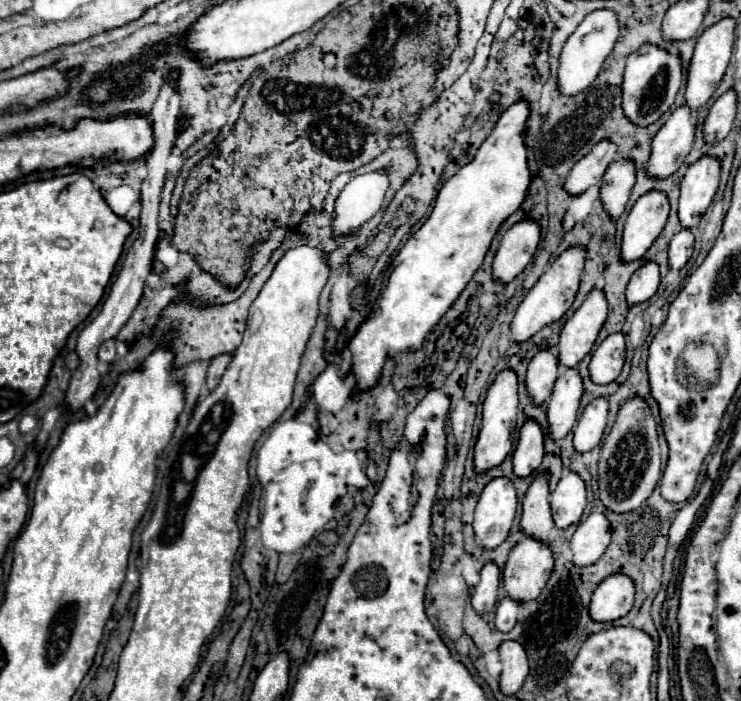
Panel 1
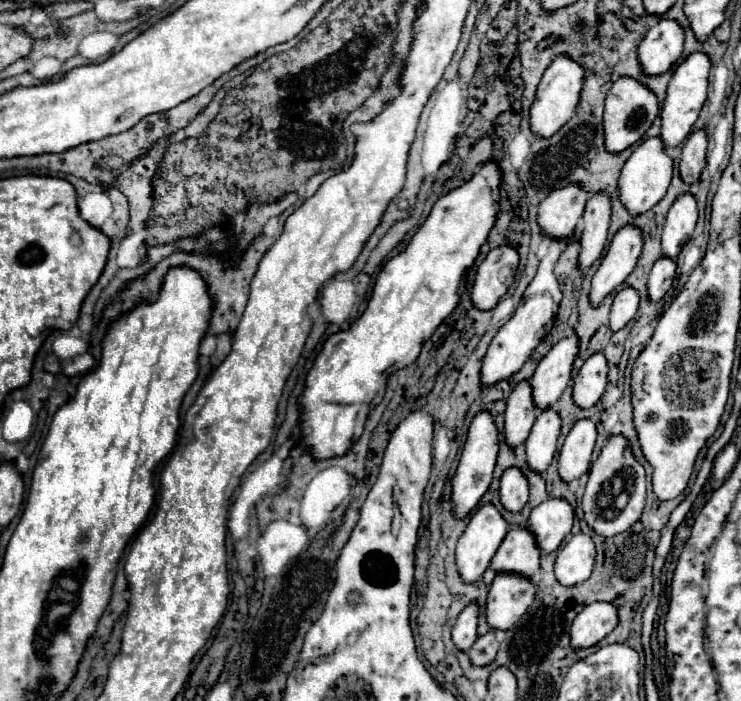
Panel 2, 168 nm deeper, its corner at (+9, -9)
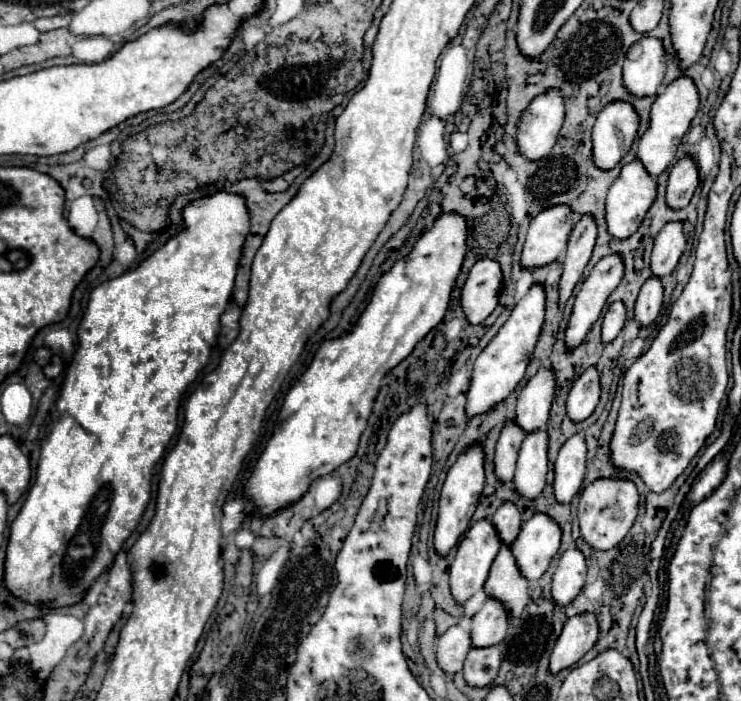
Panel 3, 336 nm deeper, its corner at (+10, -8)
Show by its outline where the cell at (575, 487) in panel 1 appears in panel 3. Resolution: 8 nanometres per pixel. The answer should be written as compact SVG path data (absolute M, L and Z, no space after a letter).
M534 513L524 521L516 541L512 543L512 553L520 571L526 579L540 579L550 565L550 559L560 549L560 525L546 513Z

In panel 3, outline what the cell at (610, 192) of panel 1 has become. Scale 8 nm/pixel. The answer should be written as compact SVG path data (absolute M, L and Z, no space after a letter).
M588 213L582 215L576 221L572 235L568 239L568 251L564 257L564 273L560 279L560 305L568 301L576 283L580 281L582 271L588 265L592 249L596 245L596 237L598 237L598 225L594 217Z

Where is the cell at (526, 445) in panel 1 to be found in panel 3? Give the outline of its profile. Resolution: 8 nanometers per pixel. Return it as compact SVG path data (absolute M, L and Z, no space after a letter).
M506 501L498 507L498 511L492 515L490 519L494 523L494 527L500 531L500 539L504 539L506 545L512 543L512 539L516 539L518 531L520 531L520 513L516 509L516 505L512 501Z

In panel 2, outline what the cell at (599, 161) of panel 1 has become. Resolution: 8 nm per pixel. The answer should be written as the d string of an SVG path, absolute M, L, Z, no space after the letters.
M571 184L561 190L553 190L541 204L537 212L537 224L541 234L553 240L565 240L573 236L575 226L585 210L589 194Z

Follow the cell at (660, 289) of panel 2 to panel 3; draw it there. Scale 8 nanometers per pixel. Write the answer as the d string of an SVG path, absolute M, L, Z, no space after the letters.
M650 277L644 283L634 309L636 321L640 325L650 325L658 317L662 307L662 293L664 293L664 283L660 277Z

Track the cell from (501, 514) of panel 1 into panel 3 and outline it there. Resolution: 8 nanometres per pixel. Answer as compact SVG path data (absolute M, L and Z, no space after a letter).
M488 519L476 521L466 531L466 535L458 543L456 557L454 557L452 565L450 565L450 587L452 587L452 595L454 595L454 599L458 603L466 603L478 589L484 587L484 581L488 577L488 571L490 571L490 565L492 565L496 553L500 551L500 547L502 547L500 535L498 535L496 527Z

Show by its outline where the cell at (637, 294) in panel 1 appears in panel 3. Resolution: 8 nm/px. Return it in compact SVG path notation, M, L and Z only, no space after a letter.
M614 301L608 307L608 311L604 313L604 323L602 323L604 343L610 343L616 339L616 335L624 327L624 321L626 321L626 305L624 305L624 301Z

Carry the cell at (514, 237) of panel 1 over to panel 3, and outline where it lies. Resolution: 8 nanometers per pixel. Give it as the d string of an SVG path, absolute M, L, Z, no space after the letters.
M480 259L470 269L462 287L462 309L472 325L482 323L496 309L502 277L504 275L496 259Z

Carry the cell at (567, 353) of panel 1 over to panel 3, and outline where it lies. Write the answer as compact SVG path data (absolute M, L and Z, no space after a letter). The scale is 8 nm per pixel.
M546 365L538 369L538 373L526 383L526 387L518 395L516 421L526 433L546 427L554 395L556 395L556 373L552 365Z

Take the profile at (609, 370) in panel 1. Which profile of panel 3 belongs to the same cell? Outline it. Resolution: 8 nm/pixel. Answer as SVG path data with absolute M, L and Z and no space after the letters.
M588 367L570 389L570 403L566 403L572 421L588 419L600 401L600 375L596 367Z

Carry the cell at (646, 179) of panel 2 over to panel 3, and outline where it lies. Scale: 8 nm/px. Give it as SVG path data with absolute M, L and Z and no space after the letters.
M638 159L624 165L618 179L612 183L612 187L608 191L608 199L606 199L606 223L608 223L610 235L616 239L626 239L626 237L634 235L638 225L646 217L650 205L654 203L656 193L658 193L656 179L646 171L646 167Z

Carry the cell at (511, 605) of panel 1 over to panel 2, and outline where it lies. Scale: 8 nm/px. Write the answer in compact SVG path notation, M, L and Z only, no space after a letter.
M487 632L485 636L479 636L479 640L469 650L469 660L473 666L487 666L495 660L495 654L499 650L499 642L495 638L495 632Z

